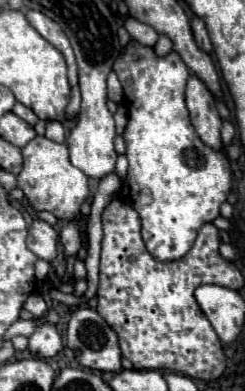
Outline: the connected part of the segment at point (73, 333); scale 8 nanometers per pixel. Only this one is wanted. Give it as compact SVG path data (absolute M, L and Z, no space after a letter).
M79 307L71 315L71 321L67 325L67 345L75 351L75 359L81 367L95 371L109 371L109 373L121 371L121 351L119 351L117 335L91 307Z

